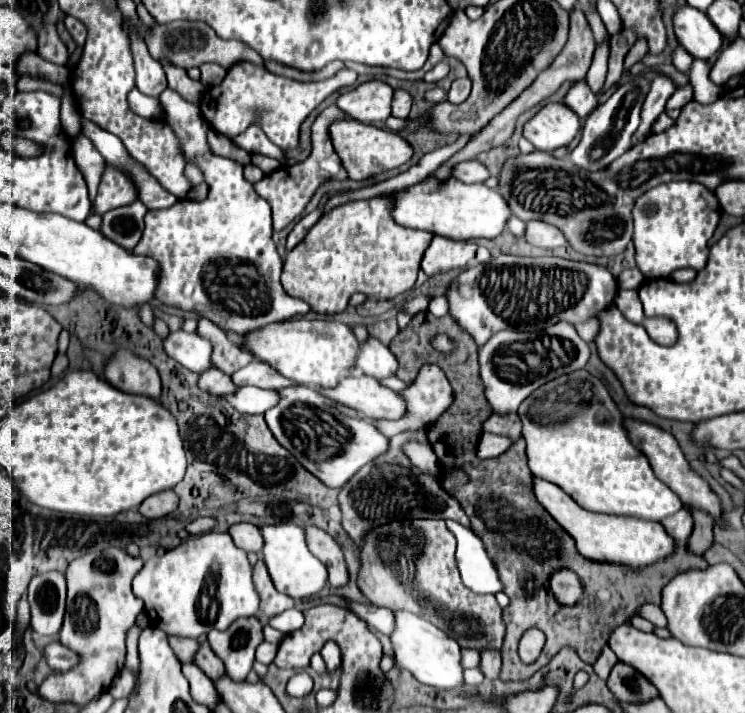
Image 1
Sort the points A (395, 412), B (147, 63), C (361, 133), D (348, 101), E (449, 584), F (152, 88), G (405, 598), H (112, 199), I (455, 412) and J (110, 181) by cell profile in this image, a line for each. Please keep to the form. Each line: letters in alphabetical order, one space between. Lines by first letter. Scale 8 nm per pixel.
A
B F
C
D
E G
H J
I

